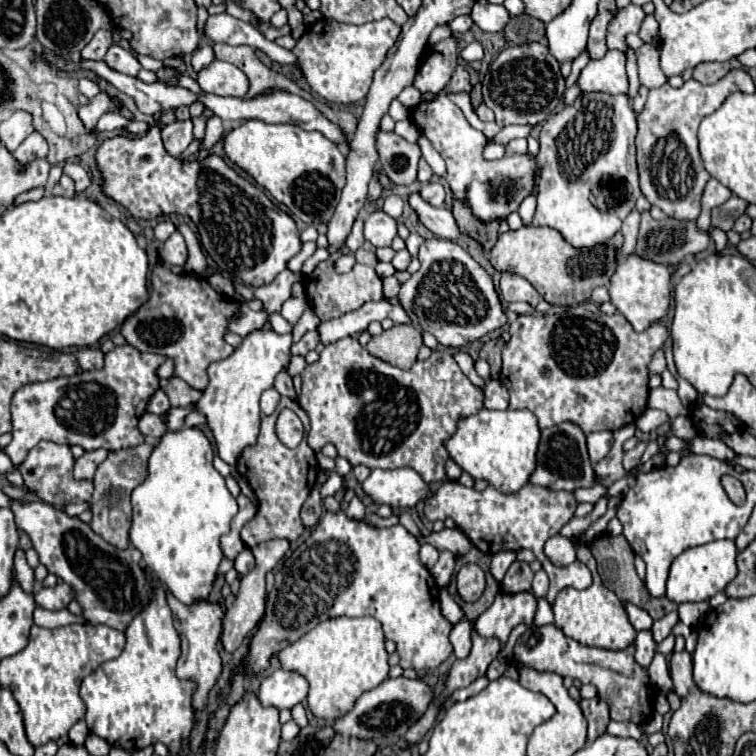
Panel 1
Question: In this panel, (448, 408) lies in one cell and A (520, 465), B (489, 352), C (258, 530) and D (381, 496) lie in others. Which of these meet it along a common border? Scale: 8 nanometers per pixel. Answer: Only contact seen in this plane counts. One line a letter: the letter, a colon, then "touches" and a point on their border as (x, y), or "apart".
A: touches (456, 430)
B: apart
C: touches (309, 425)
D: touches (403, 467)

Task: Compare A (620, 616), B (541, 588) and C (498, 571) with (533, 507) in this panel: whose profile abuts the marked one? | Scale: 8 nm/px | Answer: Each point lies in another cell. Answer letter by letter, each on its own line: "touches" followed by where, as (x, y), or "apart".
A: touches (575, 587)
B: touches (549, 581)
C: touches (504, 550)

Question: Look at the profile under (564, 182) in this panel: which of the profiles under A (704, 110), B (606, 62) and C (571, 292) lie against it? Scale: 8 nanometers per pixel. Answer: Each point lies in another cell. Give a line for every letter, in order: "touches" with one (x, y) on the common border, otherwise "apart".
A: touches (635, 156)
B: touches (605, 92)
C: touches (568, 241)

